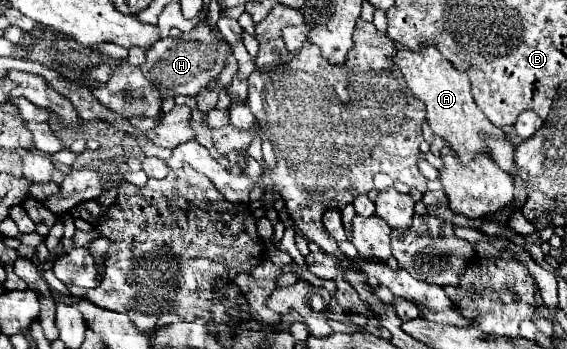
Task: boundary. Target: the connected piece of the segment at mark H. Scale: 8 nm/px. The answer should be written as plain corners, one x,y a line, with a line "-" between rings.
202,19
190,33
160,39
146,53
146,63
140,69
146,75
146,79
154,83
154,87
162,87
162,97
196,95
202,87
208,85
210,79
220,75
230,53
232,53
232,47
224,39
216,37
210,23

